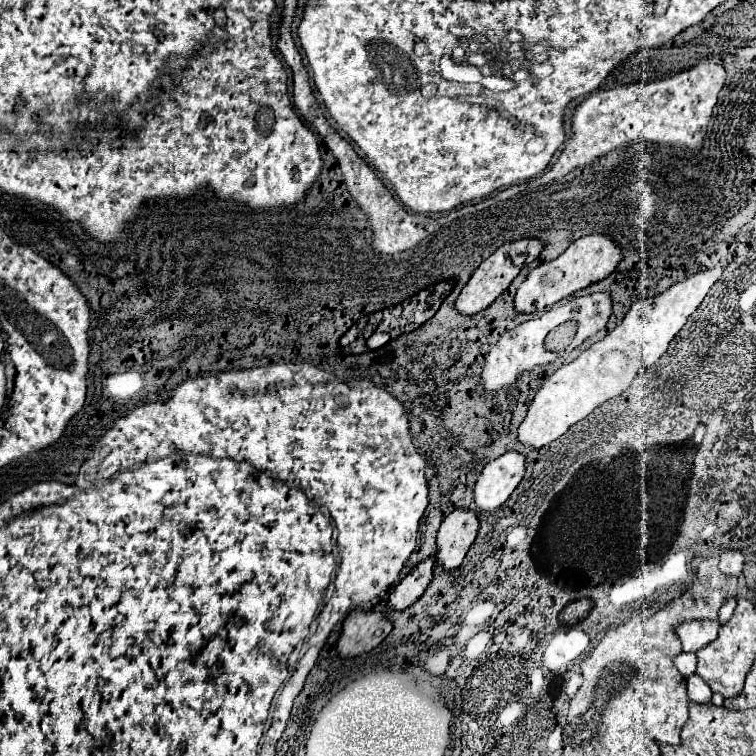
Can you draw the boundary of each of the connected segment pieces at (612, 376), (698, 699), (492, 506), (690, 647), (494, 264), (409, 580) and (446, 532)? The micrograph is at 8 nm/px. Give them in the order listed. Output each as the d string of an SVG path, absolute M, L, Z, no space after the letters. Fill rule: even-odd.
M714 267L672 285L668 291L656 297L634 303L624 321L614 331L580 353L580 357L572 363L562 365L550 379L544 381L528 409L526 419L518 427L518 441L532 449L550 445L554 439L564 435L570 425L584 419L598 405L622 395L632 385L642 367L650 367L650 363L656 363L666 353L670 341L686 325L688 317L700 307L710 287L720 281L720 277L722 269Z
M690 675L690 677L686 677L686 683L688 683L690 703L706 703L712 699L712 689L702 681L702 677Z
M508 451L502 457L490 461L476 485L474 485L474 505L478 511L492 513L508 501L516 485L524 475L524 455Z
M690 621L690 623L682 623L676 629L676 633L682 641L684 651L698 651L706 643L716 639L718 627L720 627L718 621Z
M520 239L514 243L504 243L500 249L496 249L496 253L492 253L486 261L482 261L482 265L472 273L470 281L466 283L466 287L462 289L462 293L456 299L456 311L462 315L476 315L480 311L484 311L486 307L490 307L506 289L508 285L514 281L514 277L520 273L520 269L524 265L530 265L534 259L538 259L542 251L542 243L536 239ZM516 255L524 255L524 265L514 265L514 257Z
M434 557L418 563L390 593L388 599L388 607L390 609L398 609L404 611L406 607L410 607L412 603L416 603L420 599L420 595L424 593L424 589L428 587L430 579L432 579L432 569L434 569Z
M470 509L452 511L438 529L436 539L436 561L442 563L446 571L454 571L462 565L470 545L478 533L478 515Z

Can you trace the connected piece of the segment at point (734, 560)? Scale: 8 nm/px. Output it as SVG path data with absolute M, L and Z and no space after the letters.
M724 551L720 555L720 571L726 575L738 577L742 573L742 563L744 563L744 555L740 551Z

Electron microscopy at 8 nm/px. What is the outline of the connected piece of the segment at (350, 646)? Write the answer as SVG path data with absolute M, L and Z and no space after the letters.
M352 611L342 623L336 651L340 657L356 657L368 653L378 647L390 631L390 621L386 621L380 613Z

